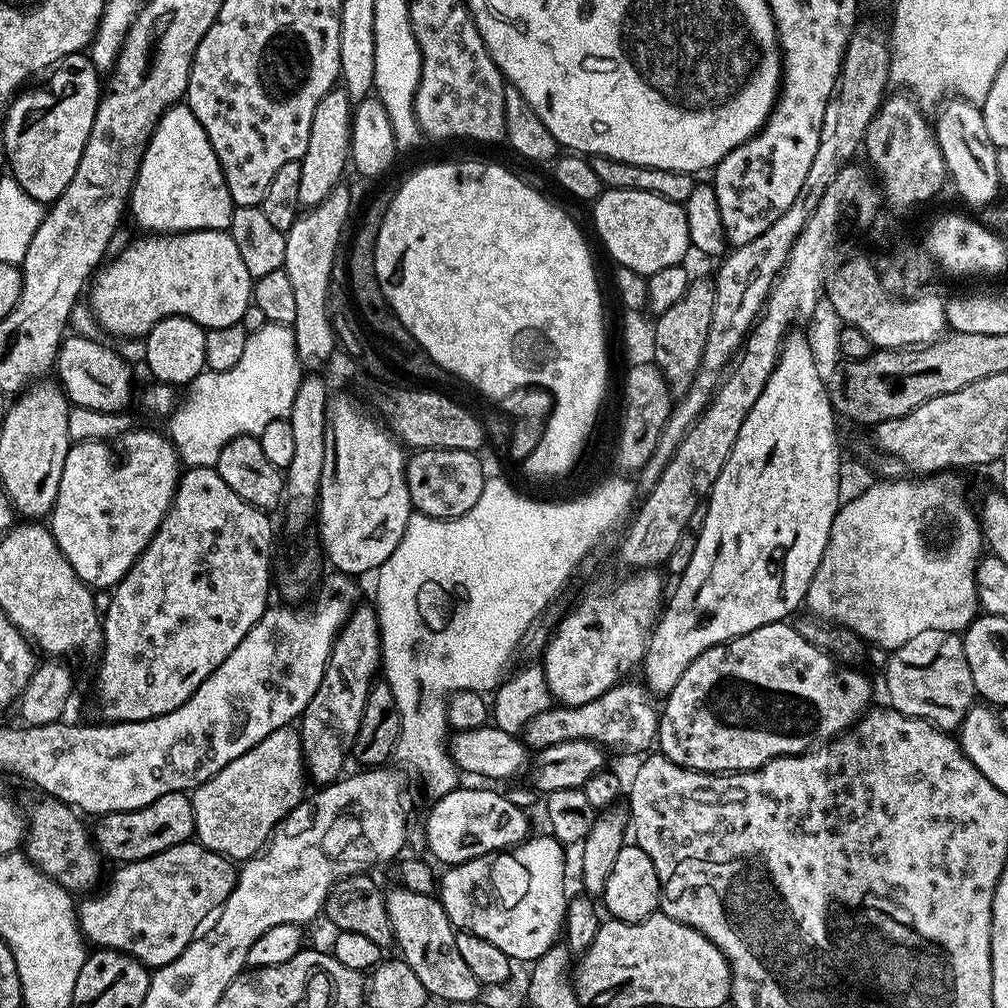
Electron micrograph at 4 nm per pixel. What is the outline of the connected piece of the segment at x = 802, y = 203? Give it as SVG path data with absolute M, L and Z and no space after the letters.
M861 27L852 35L844 51L844 61L840 77L836 83L836 92L826 106L826 114L822 118L822 138L818 138L818 150L802 181L802 190L798 190L798 198L794 198L794 206L770 226L763 234L758 234L754 242L746 242L746 246L732 248L719 261L720 269L714 275L716 297L714 298L714 318L710 318L710 334L706 334L706 350L702 350L702 362L690 390L673 403L672 413L668 415L666 426L660 435L658 446L643 468L638 472L638 484L647 490L656 484L656 479L670 461L674 450L682 442L682 438L694 426L694 422L708 409L712 395L720 387L720 381L726 369L735 361L739 351L744 347L752 325L764 311L764 304L776 277L784 268L790 250L802 234L806 222L810 222L810 214L822 202L822 194L826 194L826 186L838 175L847 164L853 163L852 156L861 151L864 135L870 126L873 116L880 110L886 99L884 87L889 87L888 71L890 70L890 44L887 39L876 36L872 28Z

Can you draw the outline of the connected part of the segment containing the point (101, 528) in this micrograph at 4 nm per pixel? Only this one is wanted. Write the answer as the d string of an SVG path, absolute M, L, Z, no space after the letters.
M129 430L109 441L73 443L66 454L66 466L62 466L62 482L58 482L58 494L50 513L52 537L66 562L74 568L74 574L78 574L81 582L93 590L115 588L132 569L172 505L182 475L182 461L167 435L136 431Z

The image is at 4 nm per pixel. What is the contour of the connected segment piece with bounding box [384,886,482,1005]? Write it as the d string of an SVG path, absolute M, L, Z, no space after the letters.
M403 886L395 887L387 889L384 897L386 914L390 918L392 927L392 939L395 947L400 947L399 955L408 963L410 970L414 970L414 974L418 974L422 986L426 986L429 997L436 999L437 996L438 999L445 1000L449 1005L454 1002L470 1002L481 999L482 986L478 982L478 978L474 978L473 972L466 967L466 961L462 959L462 953L458 951L457 929L452 927L450 918L439 899L435 895L418 894Z

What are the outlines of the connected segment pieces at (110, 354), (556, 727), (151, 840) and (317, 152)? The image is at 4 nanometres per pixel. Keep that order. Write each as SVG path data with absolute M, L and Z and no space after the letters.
M75 334L65 335L56 351L54 376L64 393L68 396L69 405L78 408L89 408L99 412L123 413L128 403L133 403L132 372L129 364L119 351L99 344L99 339Z
M628 683L616 684L610 690L606 690L606 694L594 698L594 702L586 702L573 708L551 706L544 713L534 715L522 731L525 745L529 749L539 750L558 746L558 742L589 740L609 753L617 752L620 756L639 757L647 753L651 749L648 747L651 744L653 747L657 743L662 716L658 708L656 712L657 701L643 683Z
M188 792L162 794L162 798L150 802L150 806L142 806L129 812L111 812L99 817L95 824L94 843L101 857L108 859L109 856L115 862L150 858L162 850L170 850L170 846L187 844L196 831L194 806Z
M343 87L329 90L314 110L314 122L310 122L310 142L306 142L306 154L301 158L302 179L298 182L298 202L301 209L318 206L341 183L344 164L350 160L350 134L352 133L352 109L354 101L344 93Z

